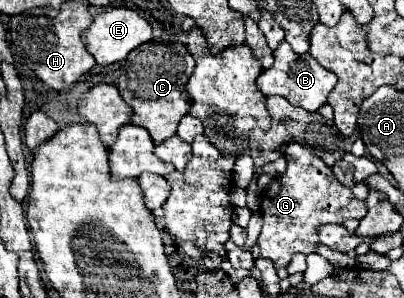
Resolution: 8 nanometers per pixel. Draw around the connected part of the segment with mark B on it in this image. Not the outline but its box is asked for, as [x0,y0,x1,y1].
[257,40,337,112]

